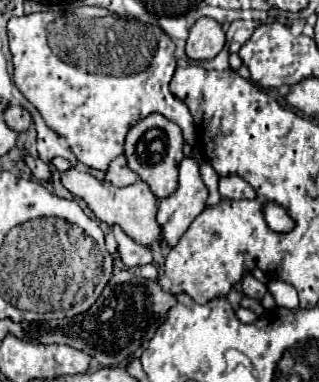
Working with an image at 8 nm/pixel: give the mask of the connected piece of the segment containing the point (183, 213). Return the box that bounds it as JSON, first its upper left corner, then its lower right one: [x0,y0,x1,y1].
[158,145,208,247]

